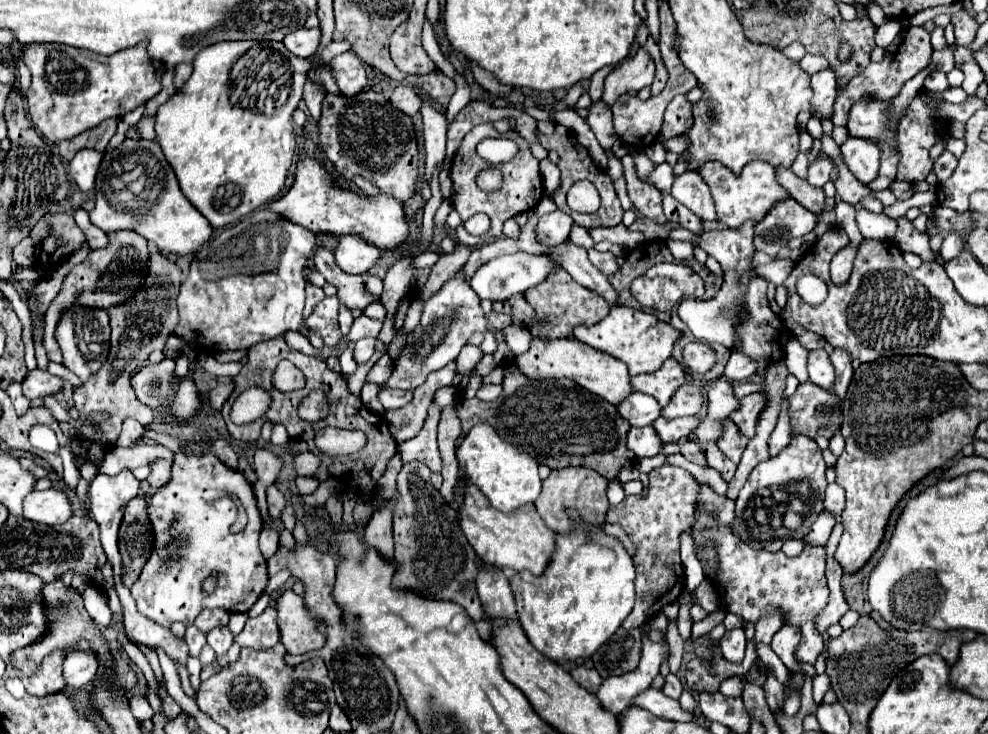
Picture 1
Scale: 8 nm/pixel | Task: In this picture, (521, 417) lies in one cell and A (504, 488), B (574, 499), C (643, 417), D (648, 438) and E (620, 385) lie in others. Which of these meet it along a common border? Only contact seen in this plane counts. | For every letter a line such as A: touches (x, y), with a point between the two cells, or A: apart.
A: touches (505, 440)
B: touches (585, 467)
C: touches (623, 417)
D: touches (628, 447)
E: touches (563, 378)

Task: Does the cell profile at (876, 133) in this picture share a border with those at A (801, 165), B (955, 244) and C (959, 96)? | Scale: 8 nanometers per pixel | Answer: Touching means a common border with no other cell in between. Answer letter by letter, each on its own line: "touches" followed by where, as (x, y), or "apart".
A: apart
B: apart
C: apart

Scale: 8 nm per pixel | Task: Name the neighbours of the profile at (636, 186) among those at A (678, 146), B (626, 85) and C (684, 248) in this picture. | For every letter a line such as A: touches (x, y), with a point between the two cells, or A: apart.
A: apart
B: apart
C: apart

